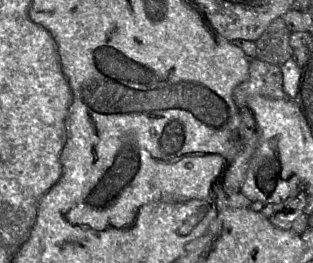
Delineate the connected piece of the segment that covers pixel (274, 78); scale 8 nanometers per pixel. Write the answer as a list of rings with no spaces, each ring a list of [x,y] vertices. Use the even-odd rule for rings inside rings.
[[[249,58],[249,77],[238,85],[233,97],[237,107],[242,107],[242,122],[250,131],[256,131],[255,118],[247,107],[247,98],[251,95],[261,95],[270,99],[288,98],[283,90],[283,75],[279,66]]]

